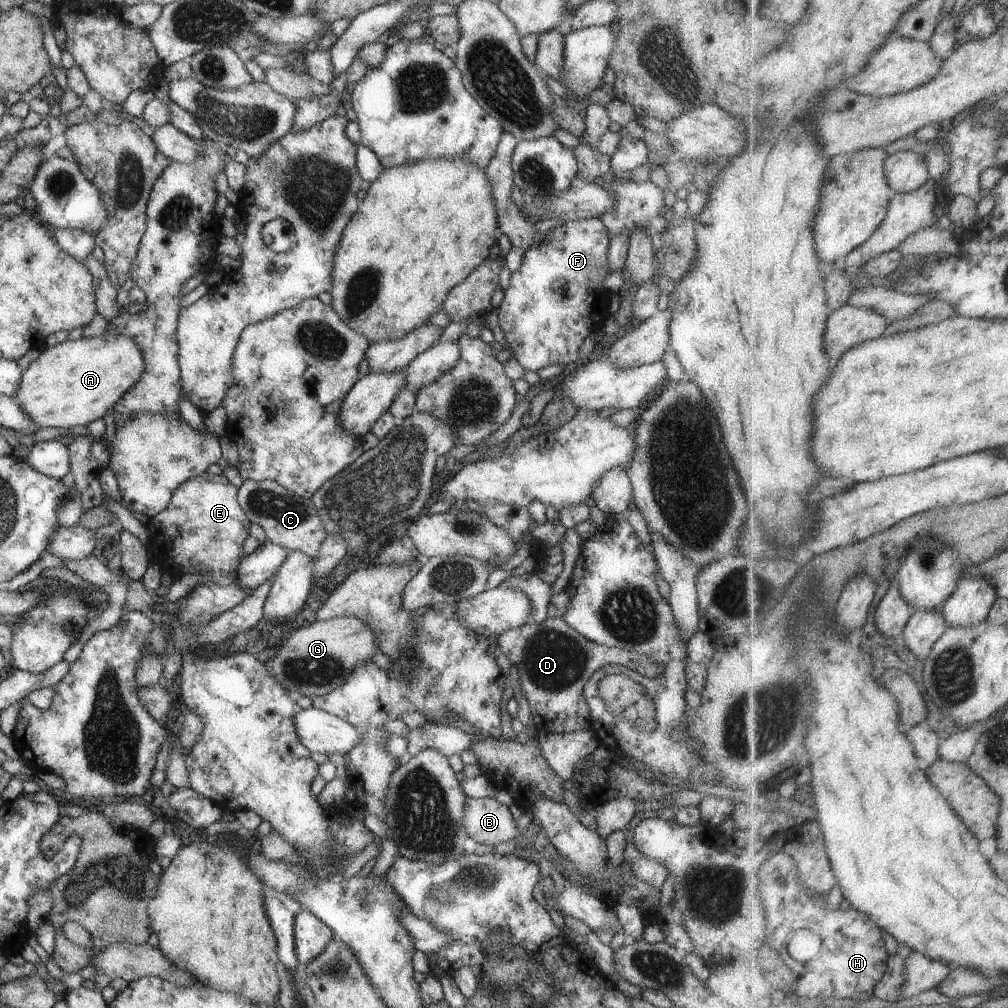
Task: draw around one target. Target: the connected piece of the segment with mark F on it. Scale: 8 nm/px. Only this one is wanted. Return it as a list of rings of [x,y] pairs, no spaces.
[[[600,217],[568,221],[547,232],[539,245],[522,253],[523,261],[511,274],[510,285],[505,290],[501,304],[496,308],[504,340],[526,372],[537,372],[553,364],[570,364],[579,358],[578,350],[590,332],[596,332],[609,317],[609,300],[612,292],[603,285],[609,274],[607,257],[610,232]]]

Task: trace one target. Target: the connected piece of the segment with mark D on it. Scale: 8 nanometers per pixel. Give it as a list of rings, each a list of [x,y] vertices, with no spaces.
[[[548,617],[541,623],[528,622],[497,636],[495,648],[500,650],[519,674],[521,691],[528,701],[533,724],[546,733],[590,731],[593,727],[591,708],[583,693],[588,679],[598,669],[620,665],[640,674],[655,677],[663,664],[639,652],[607,647],[582,636],[563,617]]]

